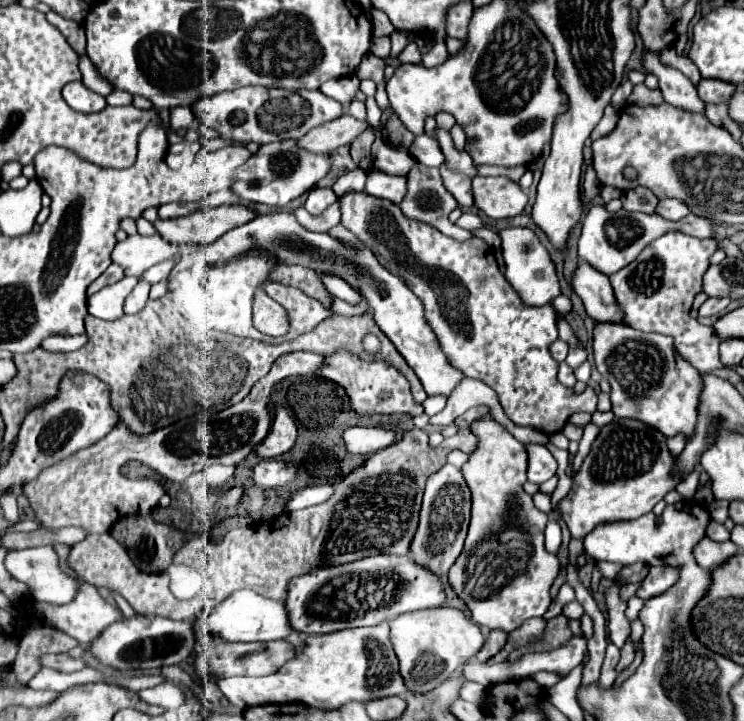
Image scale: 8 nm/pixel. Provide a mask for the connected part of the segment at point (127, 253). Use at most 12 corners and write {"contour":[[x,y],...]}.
{"contour":[[158,234],[128,236],[112,250],[124,274],[146,272],[162,260],[194,254],[196,246],[172,246]]}

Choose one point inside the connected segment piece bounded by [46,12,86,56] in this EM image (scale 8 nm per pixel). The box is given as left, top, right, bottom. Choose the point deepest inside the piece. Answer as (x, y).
(73, 32)

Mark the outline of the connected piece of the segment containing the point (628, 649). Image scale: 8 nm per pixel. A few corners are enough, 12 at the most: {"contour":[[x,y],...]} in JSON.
{"contour":[[628,638],[622,646],[622,658],[618,662],[618,672],[622,664],[630,664],[634,660],[634,644]]}

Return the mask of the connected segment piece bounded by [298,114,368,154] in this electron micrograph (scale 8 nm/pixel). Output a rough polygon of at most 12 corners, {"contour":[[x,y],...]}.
{"contour":[[348,114],[310,130],[298,148],[330,154],[368,128]]}

